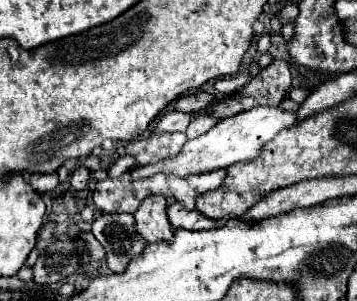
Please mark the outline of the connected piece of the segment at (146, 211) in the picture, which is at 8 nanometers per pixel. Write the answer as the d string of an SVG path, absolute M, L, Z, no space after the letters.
M147 196L139 210L135 212L135 222L139 234L147 242L157 242L157 240L171 240L173 238L173 228L167 220L165 214L165 196Z

